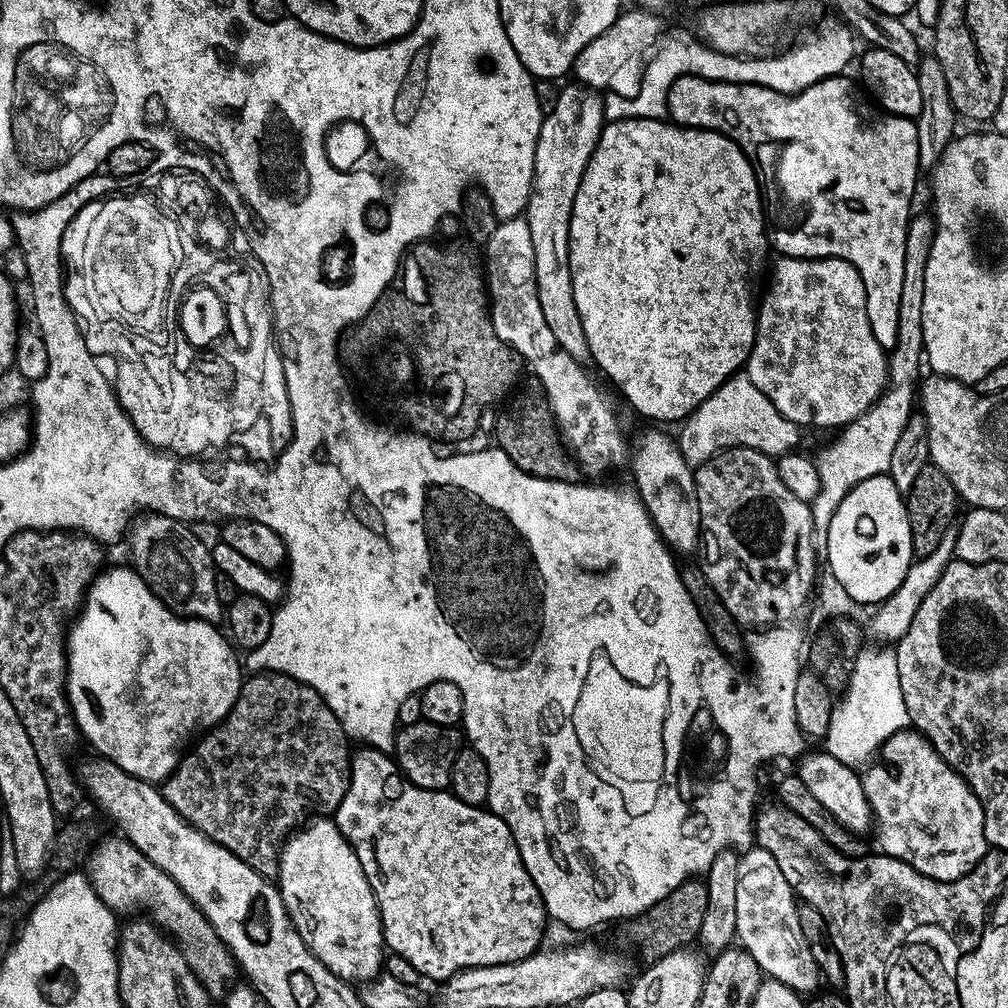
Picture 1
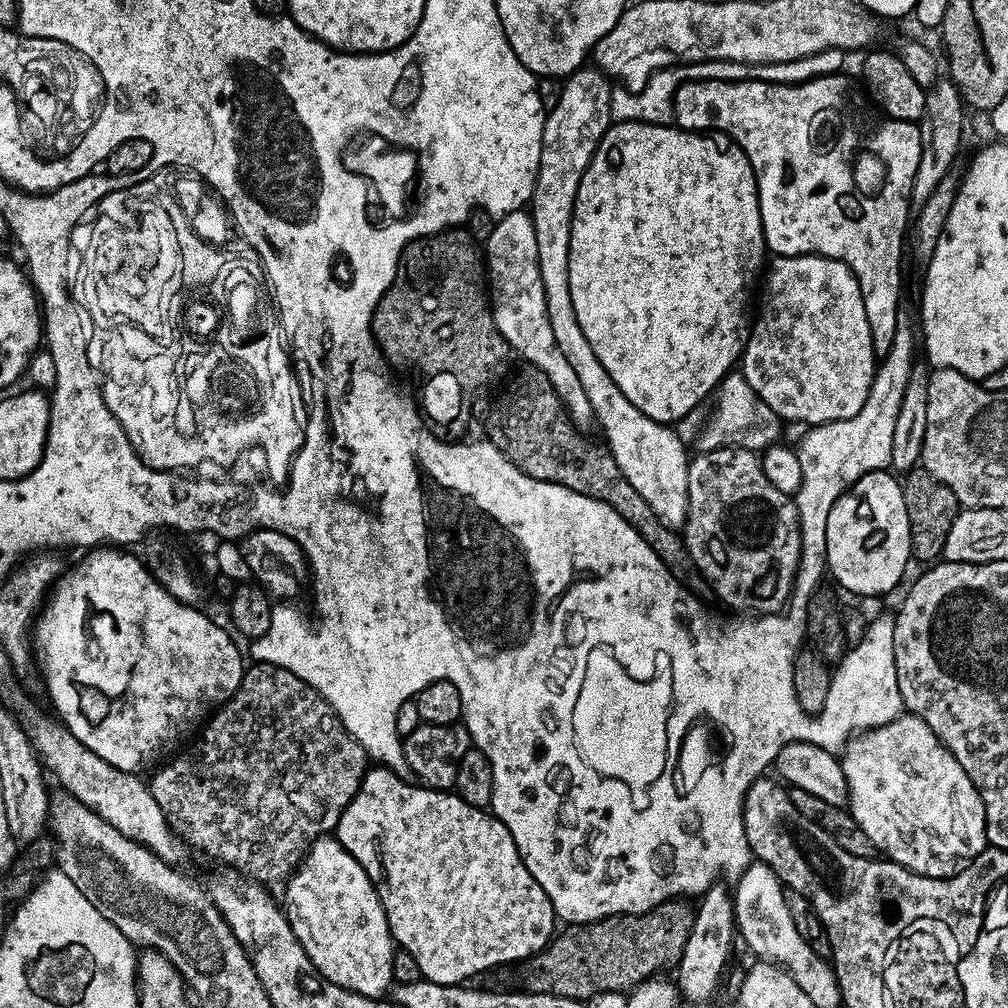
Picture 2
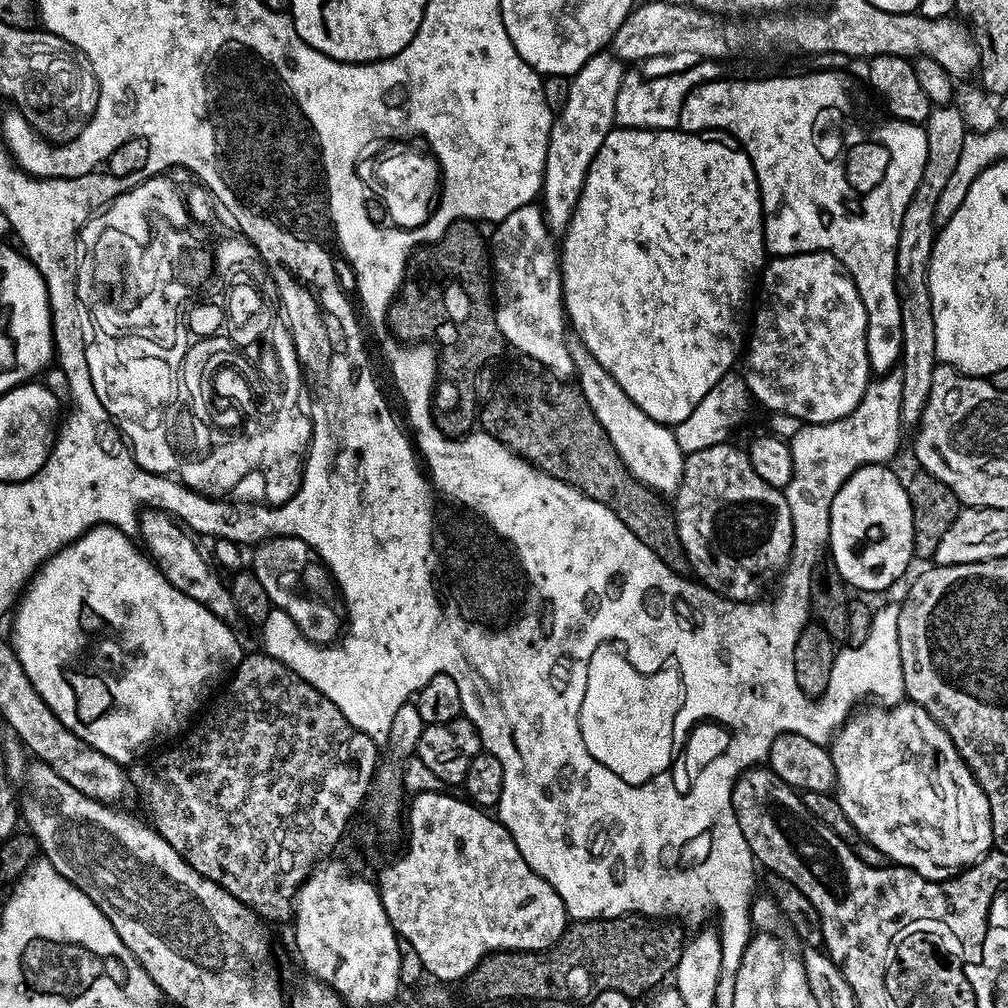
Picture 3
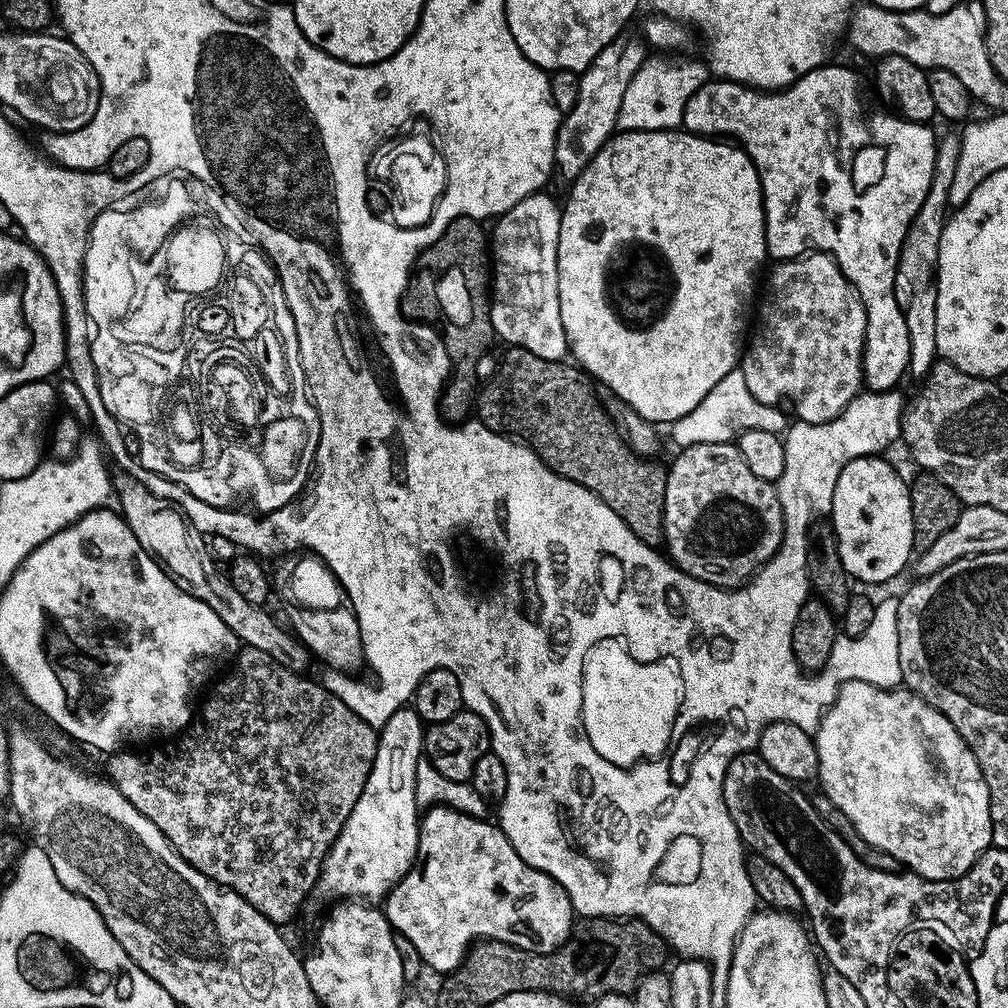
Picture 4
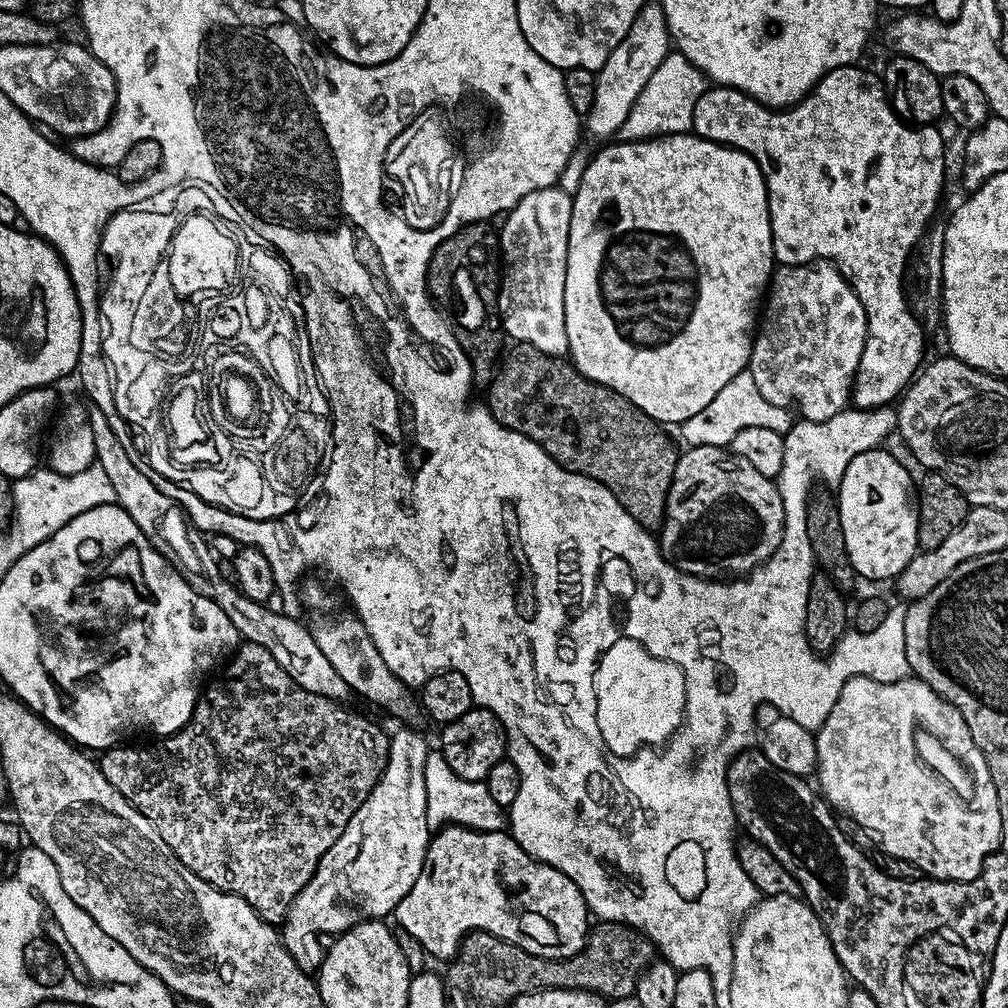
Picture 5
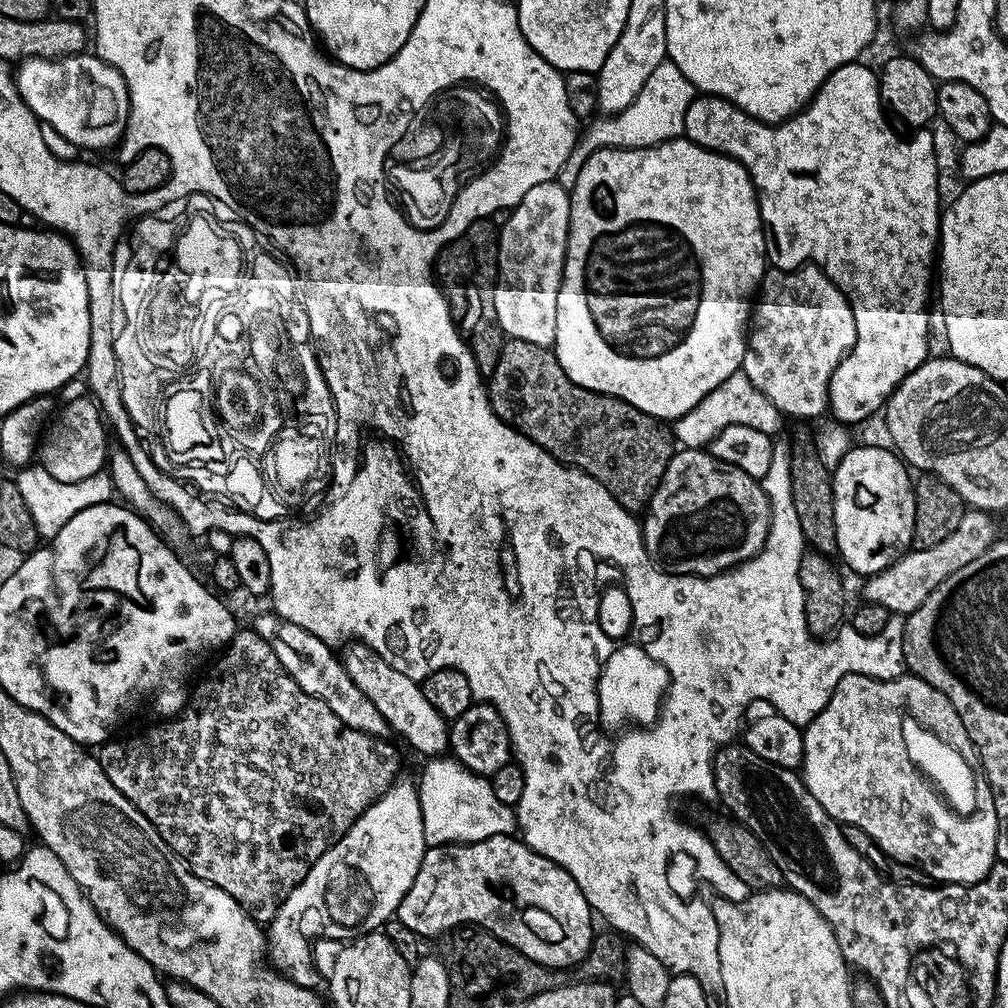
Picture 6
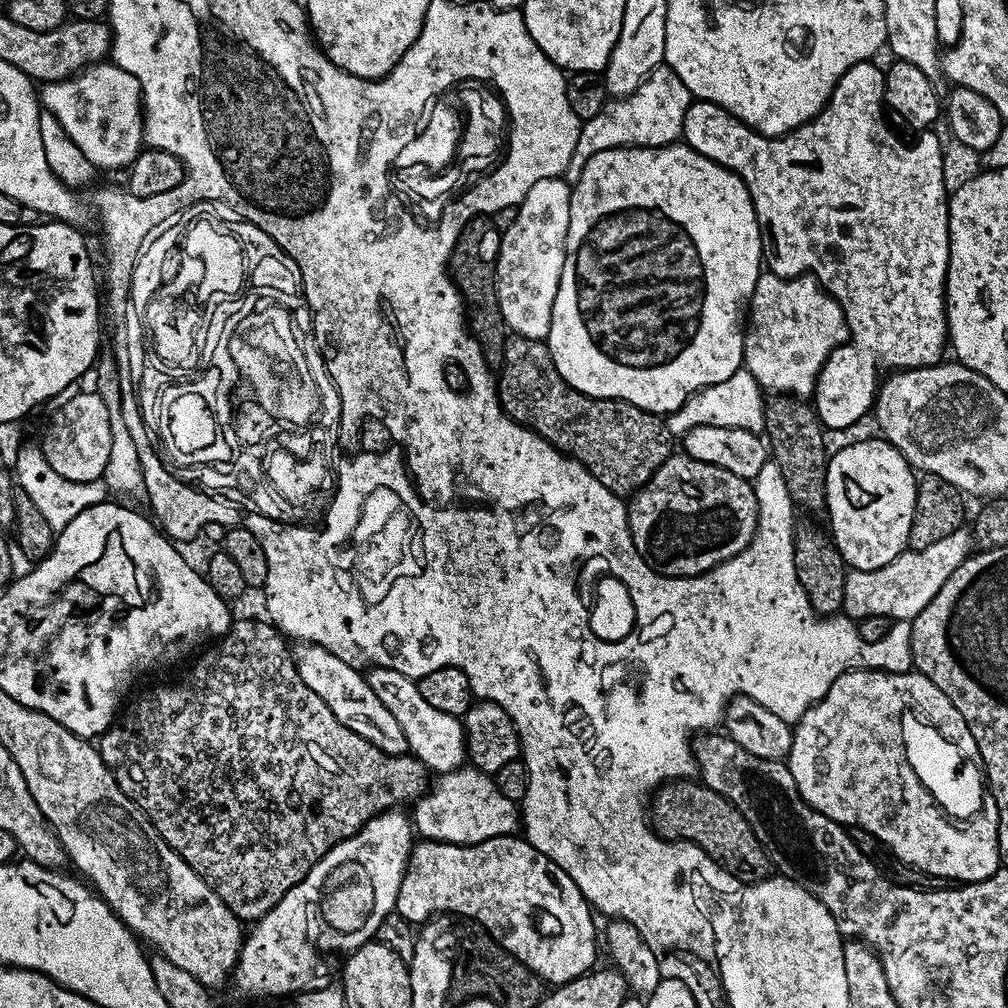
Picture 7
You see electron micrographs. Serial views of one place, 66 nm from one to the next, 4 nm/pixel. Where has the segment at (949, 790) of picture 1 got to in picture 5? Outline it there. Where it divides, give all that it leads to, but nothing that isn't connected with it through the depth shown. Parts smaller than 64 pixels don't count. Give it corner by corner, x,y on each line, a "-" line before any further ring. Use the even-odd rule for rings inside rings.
855,676
854,678
850,678
847,682
842,686
842,690
838,694
838,702
834,702
834,710
830,710
830,714
826,718
826,722
821,726
820,729
815,733
816,737
816,771
815,775
817,777
820,776
820,788
819,791
822,793
823,799
827,801
829,805
837,813
849,816
854,822
858,824
861,828
864,828
865,831
871,834
874,837
875,843
878,845
880,843
880,852
885,856
893,856
894,858
904,861
906,863
912,864
912,867
919,870
925,877
931,878
933,880
970,880
975,878
980,871
983,870
984,863
986,862
986,858
988,855
995,853
997,849
1000,848
1000,835
1002,834
1002,814
1000,813
1000,807
998,806
998,794
994,793
993,796
964,796
964,794
960,794
942,774
938,774
934,768
930,768
928,764
918,764
916,760
914,760
914,756
912,756
912,746
908,746
908,738
904,736
904,728
902,728
902,724
904,724
904,718
908,718
908,724
910,724
910,718
912,718
912,708
924,708
922,704
930,704
930,728
944,740
944,744
948,744
948,748
956,748
958,752
970,752
970,756
984,756
982,754
982,750
978,750
978,746
974,742
974,738
970,738
970,730
966,726
966,722
962,718
962,714
958,714
958,710
954,706
950,706
945,702
941,696
938,695
934,690
930,690
930,686
926,686
926,682
922,682
921,680
917,680
915,678
909,678
906,680
899,680
898,682
894,682
893,684
883,684
882,682
878,682
874,678
866,678
865,676

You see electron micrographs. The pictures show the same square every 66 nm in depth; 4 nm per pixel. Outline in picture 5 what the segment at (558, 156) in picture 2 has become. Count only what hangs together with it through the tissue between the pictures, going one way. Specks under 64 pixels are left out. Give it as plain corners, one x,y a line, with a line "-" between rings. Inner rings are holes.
646,2
642,6
638,18
634,18
626,38
622,38
622,42
618,42
618,46
614,46
610,58
606,58
606,62
600,68
600,71
595,73
594,102
590,106
586,117
587,135
589,132
592,136
608,136
604,138
612,138
619,133
622,122
626,122
626,118
630,114
632,104
638,98
638,94
642,94
642,86
646,86
646,82
650,82
650,74
654,74
654,70
658,70
658,66
668,56
669,51
668,23
664,17
662,6
658,2

